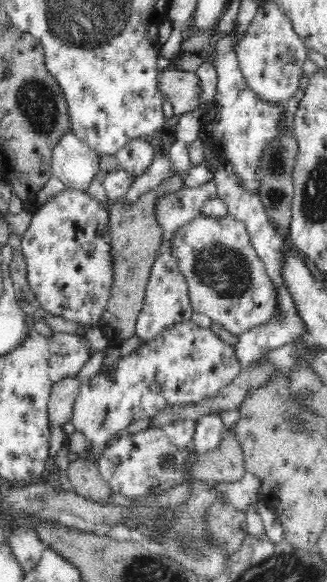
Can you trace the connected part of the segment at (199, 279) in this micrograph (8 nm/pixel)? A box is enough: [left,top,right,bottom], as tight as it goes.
[174,215,284,335]

